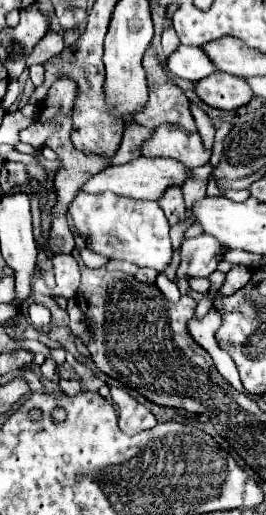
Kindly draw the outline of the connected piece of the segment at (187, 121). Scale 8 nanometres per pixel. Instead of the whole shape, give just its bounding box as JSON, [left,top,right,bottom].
[136,48,196,132]

